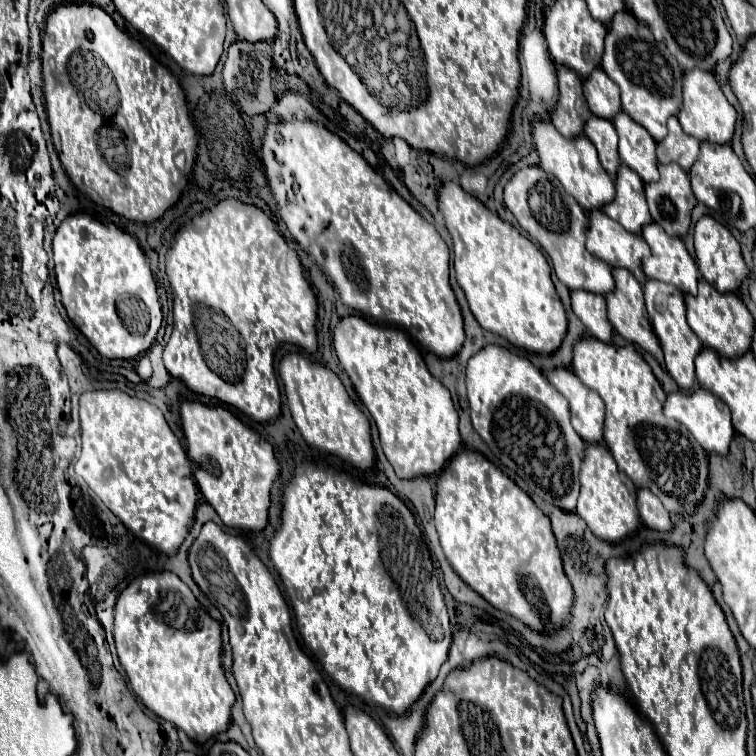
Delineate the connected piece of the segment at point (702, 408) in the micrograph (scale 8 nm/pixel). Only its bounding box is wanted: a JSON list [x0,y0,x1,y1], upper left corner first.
[663,389,733,455]

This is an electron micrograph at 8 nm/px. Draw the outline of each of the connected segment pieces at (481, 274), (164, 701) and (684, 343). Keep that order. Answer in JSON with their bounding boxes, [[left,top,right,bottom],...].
[[439,181,567,353],[113,571,235,743],[643,281,701,389]]

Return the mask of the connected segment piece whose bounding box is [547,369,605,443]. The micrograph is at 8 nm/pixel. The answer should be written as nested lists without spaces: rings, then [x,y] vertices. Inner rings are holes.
[[[553,369],[547,373],[549,383],[569,401],[571,425],[585,443],[603,443],[605,405],[589,391],[571,369]]]

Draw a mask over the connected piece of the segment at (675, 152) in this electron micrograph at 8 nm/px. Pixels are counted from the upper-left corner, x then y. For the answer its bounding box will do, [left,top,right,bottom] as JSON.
[657,117,699,171]

